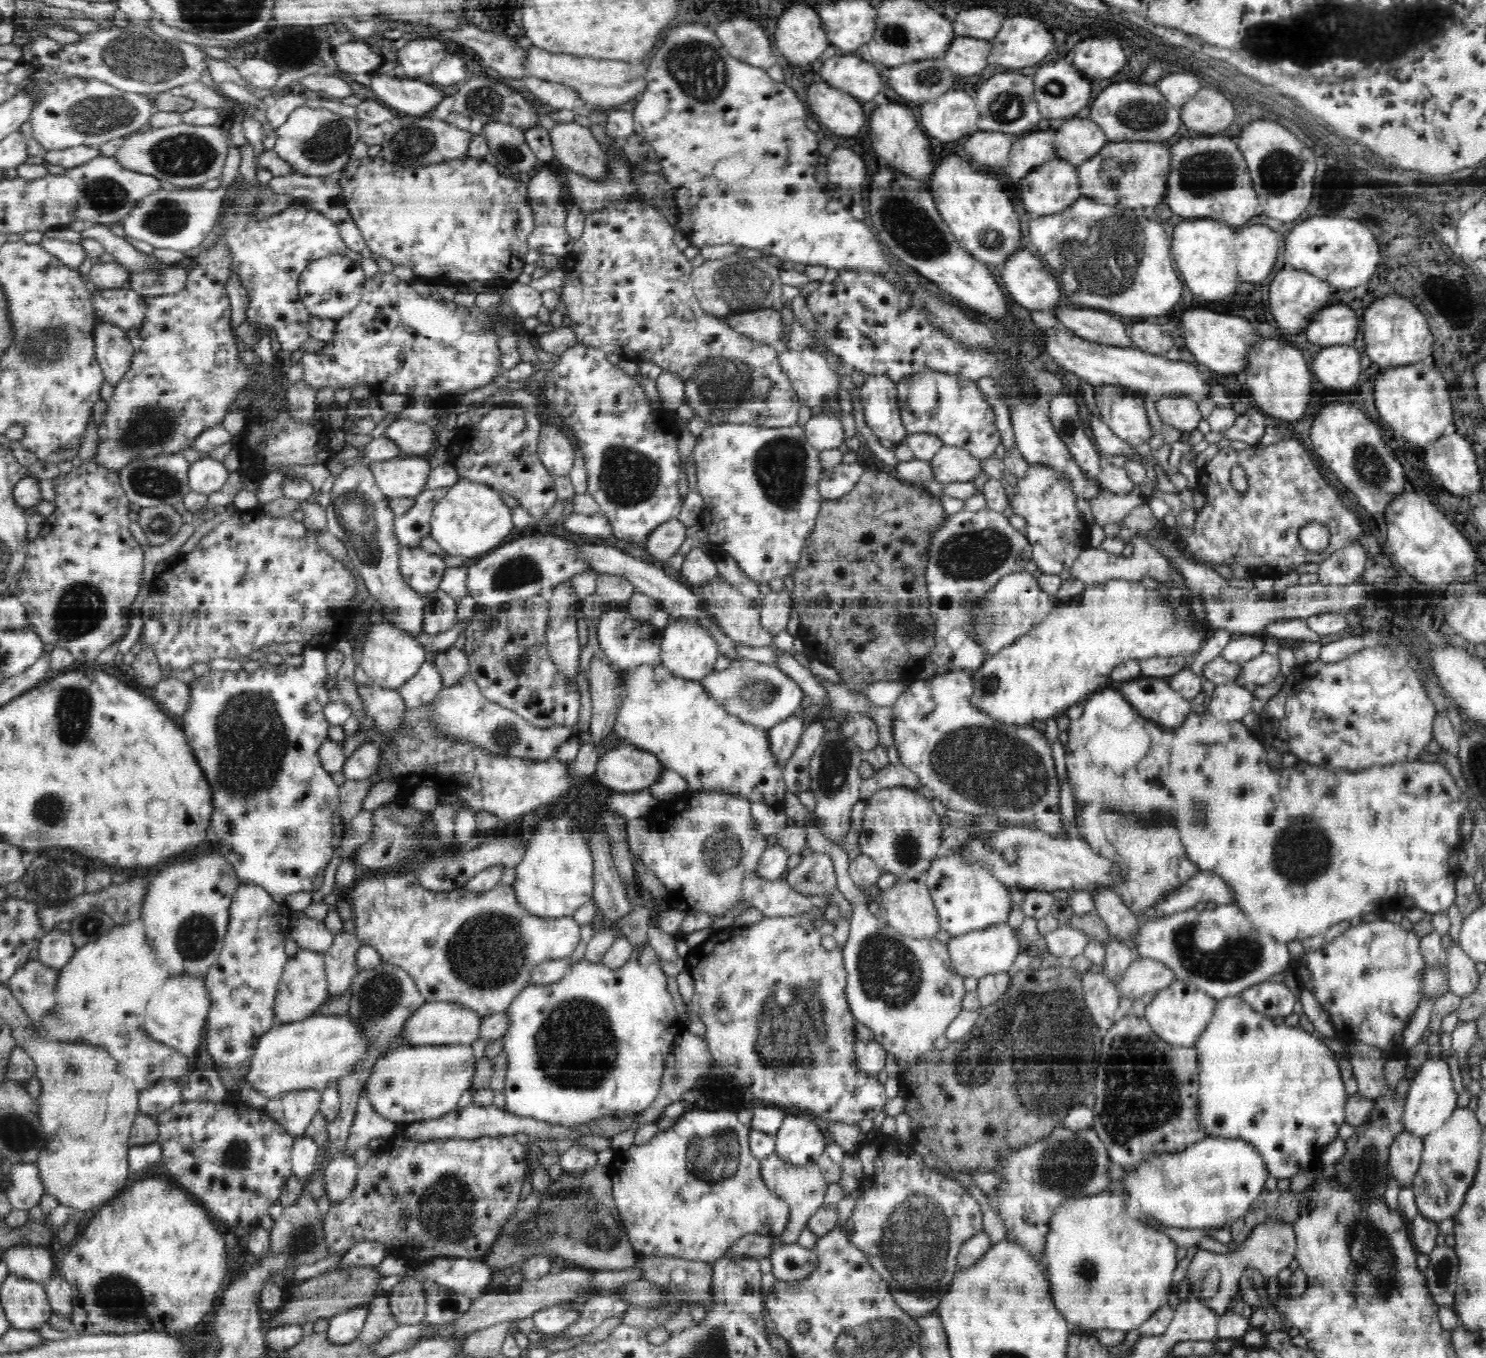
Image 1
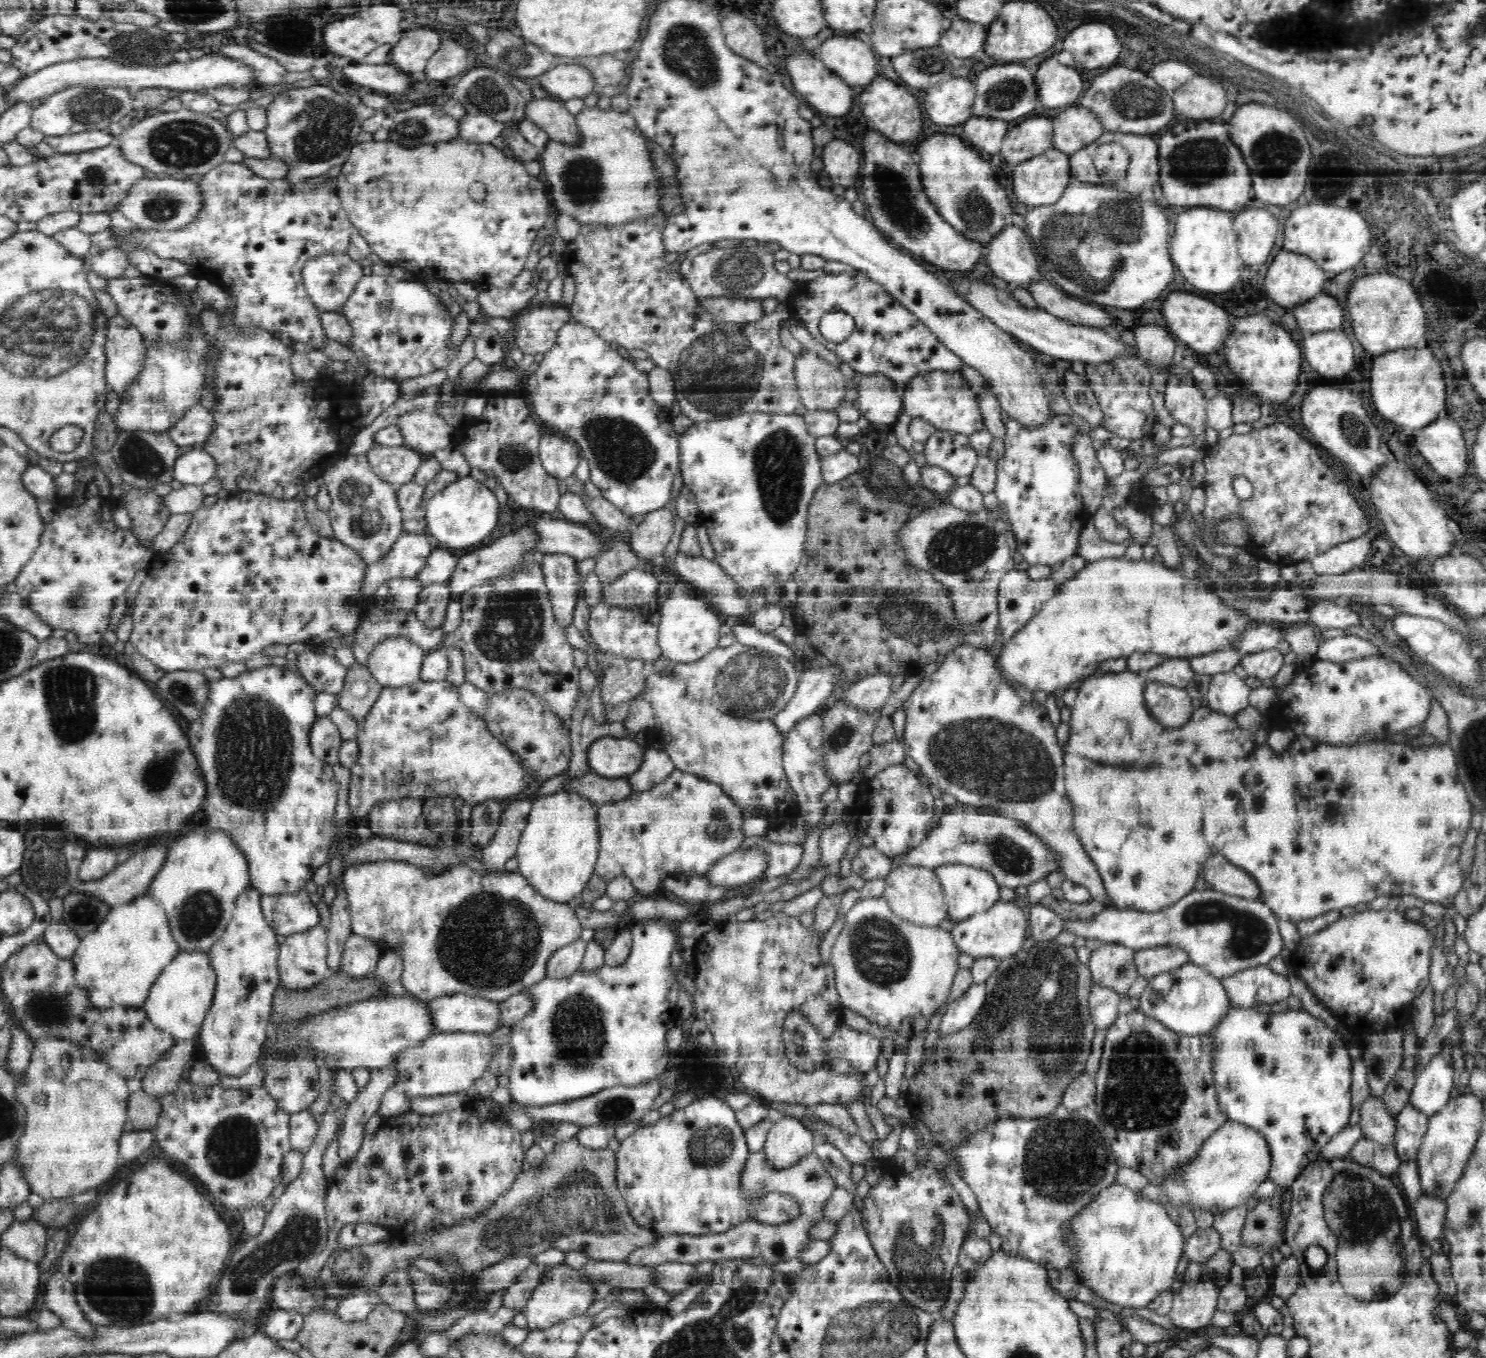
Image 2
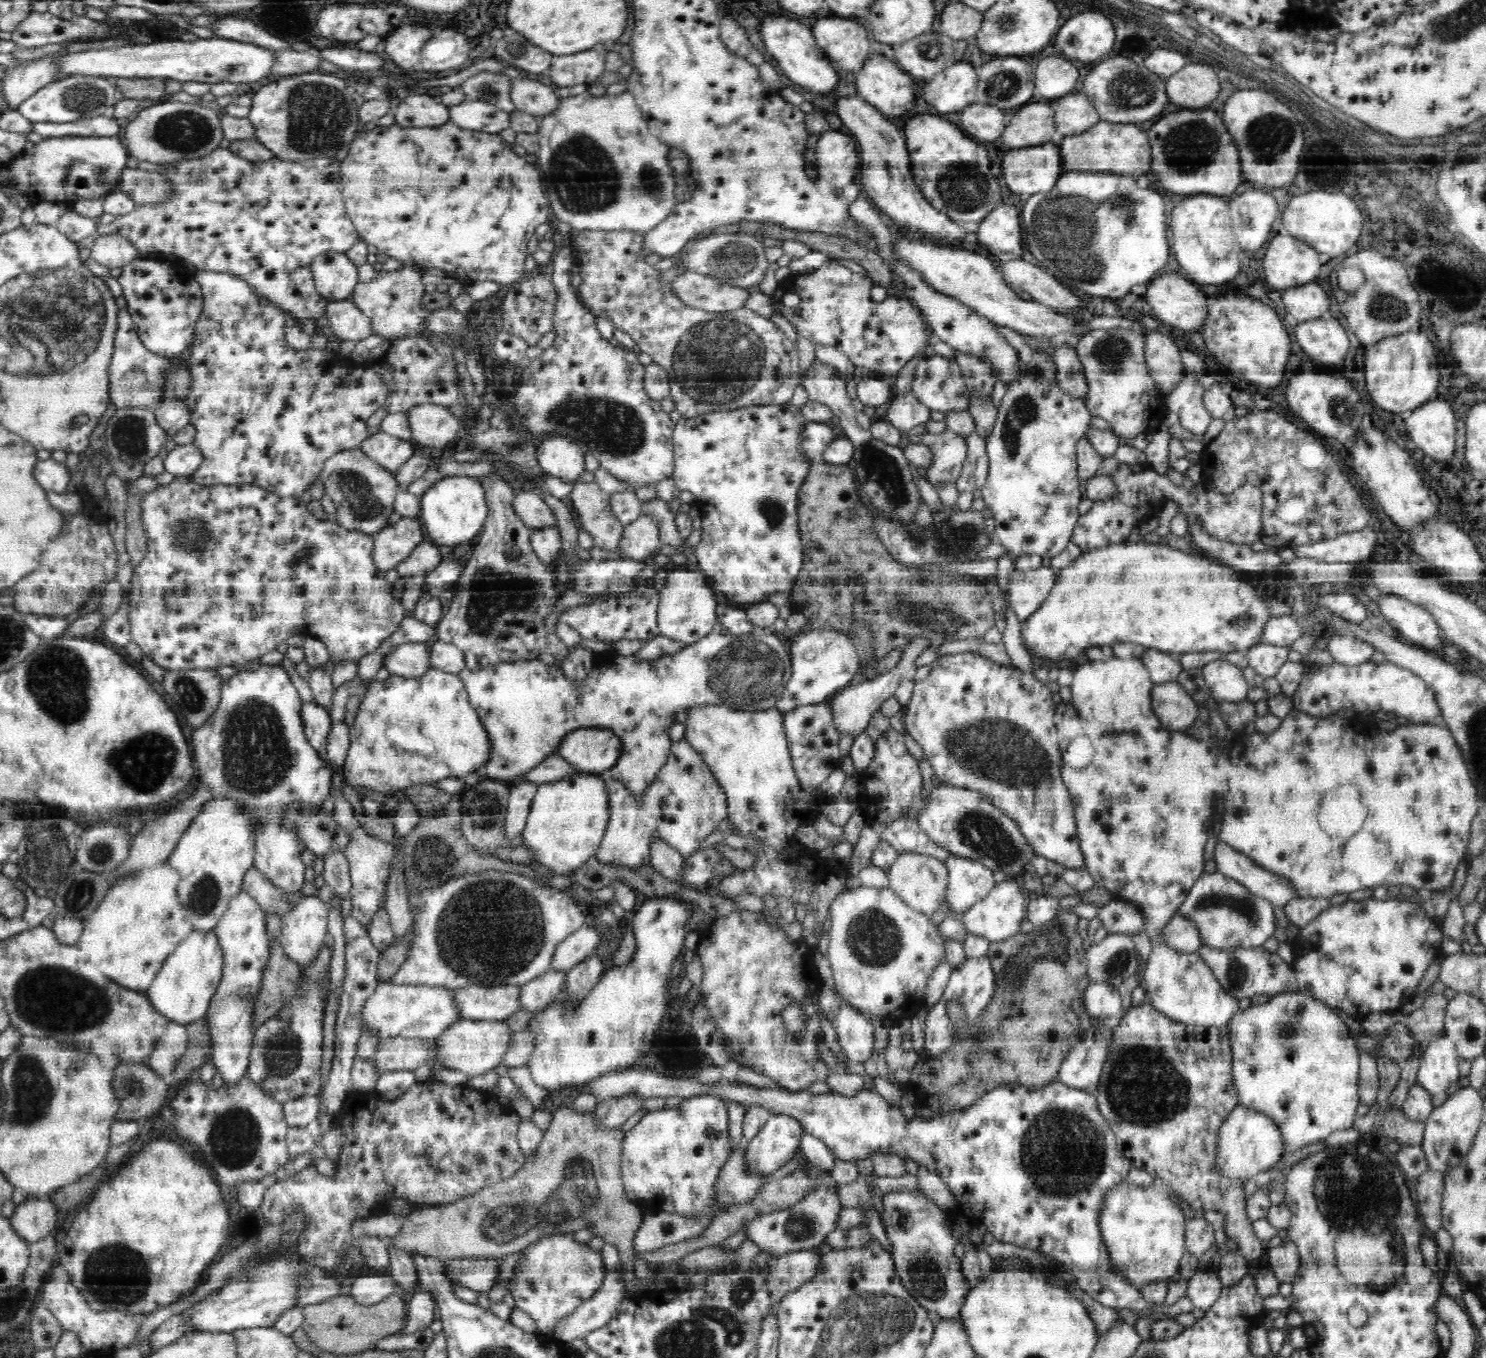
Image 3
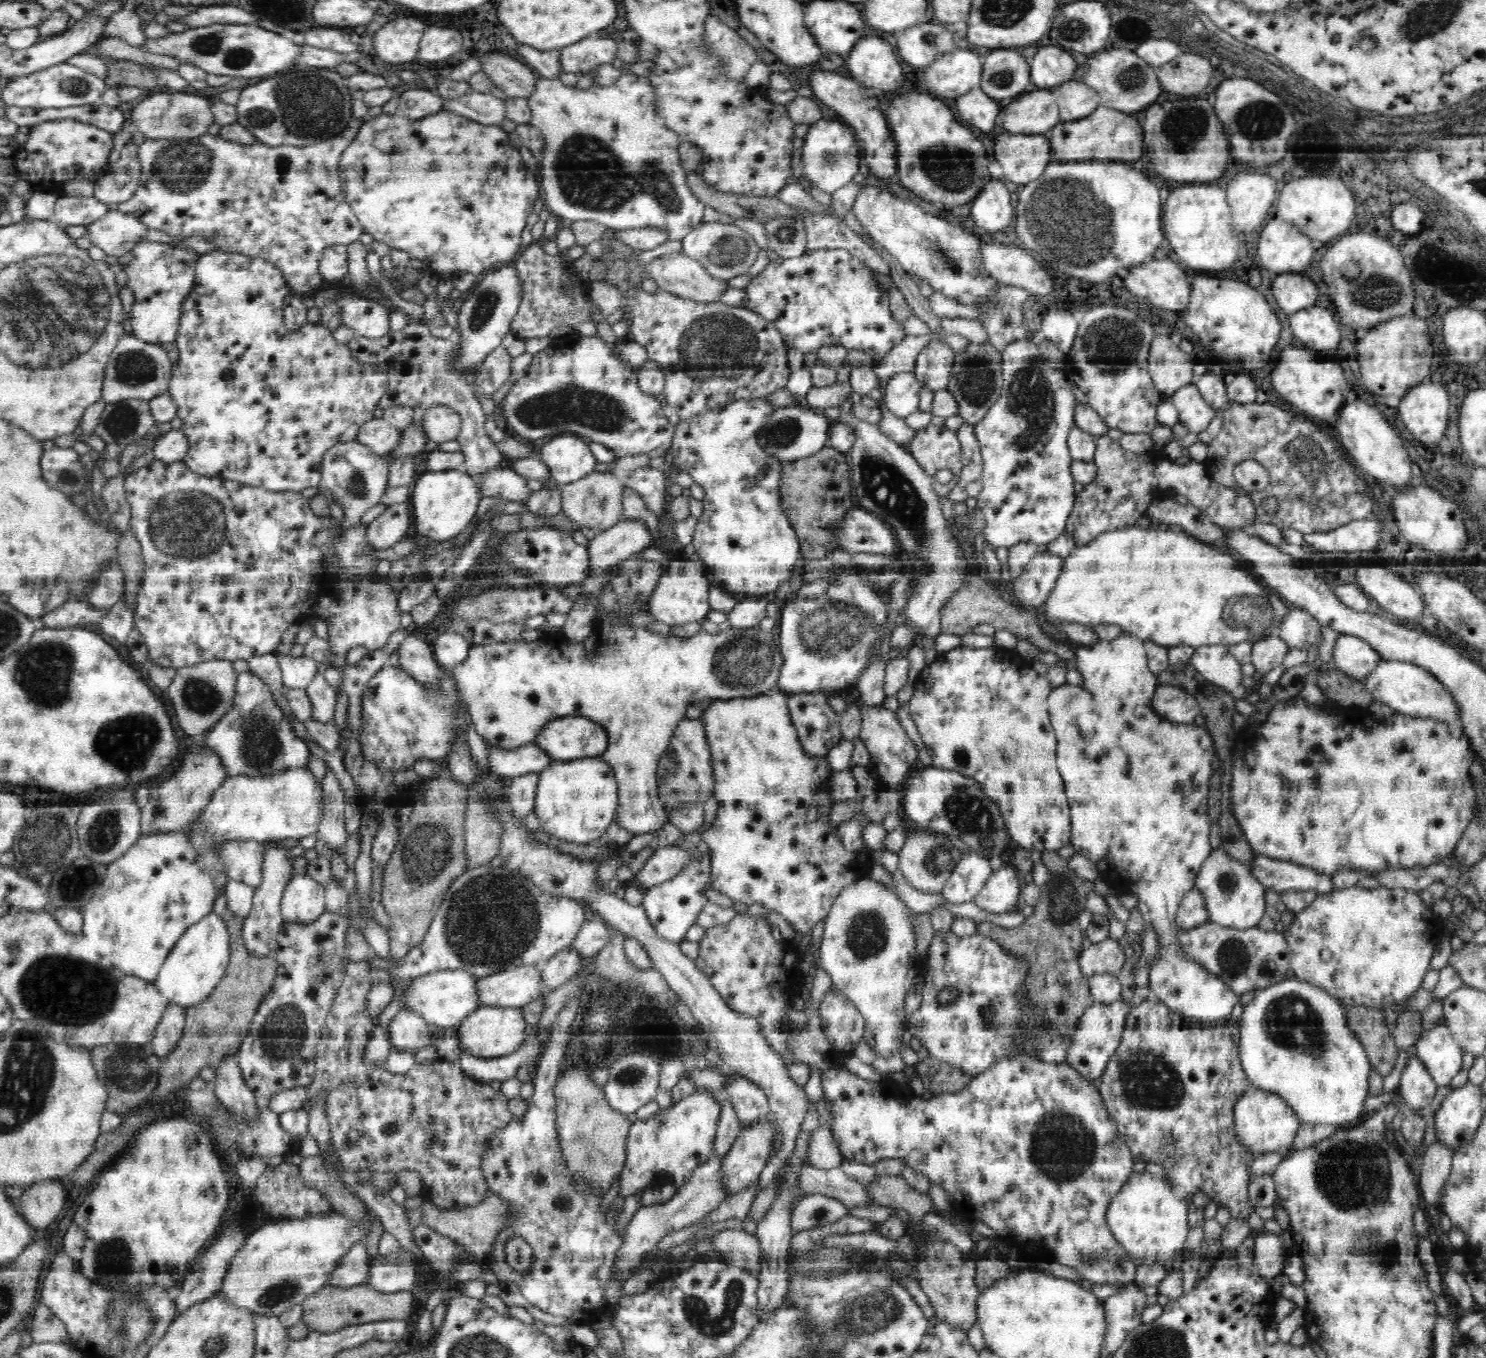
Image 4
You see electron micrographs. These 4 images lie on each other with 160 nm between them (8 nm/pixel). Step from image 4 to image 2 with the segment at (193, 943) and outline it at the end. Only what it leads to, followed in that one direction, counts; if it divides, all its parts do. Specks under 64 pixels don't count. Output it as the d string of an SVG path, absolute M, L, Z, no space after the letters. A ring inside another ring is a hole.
M180 952L172 958L170 964L166 966L156 982L149 990L148 998L144 1003L143 1009L146 1011L148 1018L152 1024L166 1033L170 1033L173 1040L176 1041L190 1041L199 1034L201 1026L203 1025L204 1017L210 1007L212 1006L216 990L216 973L212 967L209 953L202 952Z

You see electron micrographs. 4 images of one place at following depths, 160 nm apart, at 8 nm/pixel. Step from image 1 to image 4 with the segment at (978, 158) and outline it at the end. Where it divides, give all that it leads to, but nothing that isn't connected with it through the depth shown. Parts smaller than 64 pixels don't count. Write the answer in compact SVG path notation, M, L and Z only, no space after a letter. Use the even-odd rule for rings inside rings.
M976 87L956 100L956 112L962 122L972 124L984 132L995 128L1000 115L1001 105L990 96L984 94L981 87Z

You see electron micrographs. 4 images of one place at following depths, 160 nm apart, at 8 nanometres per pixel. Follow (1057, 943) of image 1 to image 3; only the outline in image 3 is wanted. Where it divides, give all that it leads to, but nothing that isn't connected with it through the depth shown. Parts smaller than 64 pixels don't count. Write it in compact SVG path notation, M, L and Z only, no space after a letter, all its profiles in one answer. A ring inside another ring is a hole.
M1217 871L1198 877L1176 915L1188 917L1196 925L1202 945L1210 949L1256 949L1274 934L1273 904ZM1108 901L1098 912L1100 924L1108 934L1122 933L1132 935L1145 933L1146 918L1135 905L1128 905L1124 901Z

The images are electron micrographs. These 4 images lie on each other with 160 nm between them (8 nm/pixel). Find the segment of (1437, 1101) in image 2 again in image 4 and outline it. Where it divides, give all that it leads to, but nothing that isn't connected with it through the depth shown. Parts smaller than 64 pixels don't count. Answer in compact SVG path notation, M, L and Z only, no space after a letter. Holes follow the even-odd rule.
M1439 1018L1433 1028L1421 1033L1414 1048L1438 1087L1450 1085L1461 1071L1465 1052L1456 1045L1450 1027Z

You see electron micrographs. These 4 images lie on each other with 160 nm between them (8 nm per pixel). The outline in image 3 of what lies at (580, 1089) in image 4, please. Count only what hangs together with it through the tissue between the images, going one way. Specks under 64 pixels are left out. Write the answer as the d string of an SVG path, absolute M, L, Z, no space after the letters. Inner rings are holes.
M562 1104L560 1108L551 1111L552 1122L548 1126L548 1131L544 1133L544 1138L540 1141L538 1148L529 1155L525 1160L524 1166L520 1167L510 1178L503 1181L498 1181L488 1185L483 1190L480 1190L480 1194L474 1194L474 1196L460 1199L460 1202L452 1202L452 1206L436 1206L431 1208L430 1206L424 1206L424 1210L411 1210L411 1213L407 1215L406 1222L401 1227L400 1232L387 1242L388 1248L400 1249L400 1252L408 1253L408 1255L414 1257L414 1254L418 1253L420 1256L434 1257L440 1259L443 1262L460 1260L463 1258L477 1258L477 1259L501 1259L507 1254L519 1253L524 1250L528 1245L535 1244L535 1242L546 1235L552 1233L572 1233L578 1232L580 1229L592 1226L594 1228L594 1236L604 1236L608 1242L614 1242L618 1246L619 1256L621 1260L621 1266L625 1271L624 1276L625 1290L627 1290L633 1298L640 1296L640 1290L642 1289L642 1282L637 1277L633 1276L633 1264L635 1252L635 1234L638 1232L640 1225L643 1224L642 1211L624 1194L623 1180L621 1179L621 1154L622 1154L622 1142L625 1136L622 1128L614 1128L609 1130L604 1126L599 1126L595 1114L593 1112L578 1112L574 1106L568 1106L568 1104Z

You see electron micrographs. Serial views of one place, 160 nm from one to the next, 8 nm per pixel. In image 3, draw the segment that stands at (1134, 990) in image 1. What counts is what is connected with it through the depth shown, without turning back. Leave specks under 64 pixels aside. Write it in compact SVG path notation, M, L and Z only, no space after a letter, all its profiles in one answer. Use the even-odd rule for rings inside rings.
M1175 915L1160 932L1162 942L1180 953L1196 953L1202 946L1196 925L1188 917Z

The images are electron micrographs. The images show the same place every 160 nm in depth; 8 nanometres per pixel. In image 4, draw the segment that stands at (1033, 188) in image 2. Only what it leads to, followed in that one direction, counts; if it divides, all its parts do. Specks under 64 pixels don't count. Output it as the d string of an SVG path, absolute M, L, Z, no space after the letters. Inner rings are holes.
M1000 132L994 141L993 157L1003 167L1006 182L1028 186L1028 182L1039 181L1044 176L1044 170L1051 162L1052 148L1048 136L1027 137L1026 134Z

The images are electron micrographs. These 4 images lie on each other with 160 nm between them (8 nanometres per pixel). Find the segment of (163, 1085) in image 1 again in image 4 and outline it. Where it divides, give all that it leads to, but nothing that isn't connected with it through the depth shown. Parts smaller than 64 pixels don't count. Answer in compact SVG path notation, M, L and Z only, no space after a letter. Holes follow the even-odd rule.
M169 1004L166 1007L160 1022L156 1025L154 1038L150 1042L153 1054L158 1058L168 1056L184 1034L186 1011L187 1009L180 1008L180 1005Z

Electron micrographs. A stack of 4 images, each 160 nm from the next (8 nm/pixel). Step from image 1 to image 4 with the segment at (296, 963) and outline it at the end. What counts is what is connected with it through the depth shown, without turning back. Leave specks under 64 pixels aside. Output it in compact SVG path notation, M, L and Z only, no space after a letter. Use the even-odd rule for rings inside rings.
M292 875L291 882L283 892L280 911L283 920L292 923L312 924L326 908L324 886L310 875Z

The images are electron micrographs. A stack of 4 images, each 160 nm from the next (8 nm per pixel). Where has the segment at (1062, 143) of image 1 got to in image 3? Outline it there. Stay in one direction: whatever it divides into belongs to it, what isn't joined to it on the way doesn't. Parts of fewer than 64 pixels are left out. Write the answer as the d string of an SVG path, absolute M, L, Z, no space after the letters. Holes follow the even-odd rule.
M1072 92L1067 97L1050 102L1055 113L1057 132L1052 143L1058 145L1062 138L1075 137L1076 134L1087 133L1098 122L1100 116L1093 103L1084 94Z

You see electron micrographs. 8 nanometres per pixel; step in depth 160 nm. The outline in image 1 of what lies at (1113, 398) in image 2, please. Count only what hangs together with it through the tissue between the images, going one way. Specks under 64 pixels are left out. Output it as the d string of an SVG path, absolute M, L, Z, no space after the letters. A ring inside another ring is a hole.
M1096 385L1094 398L1100 418L1116 436L1125 440L1132 447L1144 442L1149 442L1151 428L1146 410L1144 409L1145 397L1141 397L1122 385Z

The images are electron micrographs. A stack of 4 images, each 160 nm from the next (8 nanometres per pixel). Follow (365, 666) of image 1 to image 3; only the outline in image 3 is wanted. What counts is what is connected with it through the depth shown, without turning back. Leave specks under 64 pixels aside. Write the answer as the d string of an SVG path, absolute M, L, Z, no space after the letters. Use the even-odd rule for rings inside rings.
M403 643L390 652L383 664L392 675L404 678L424 676L430 668L430 652L422 643Z

